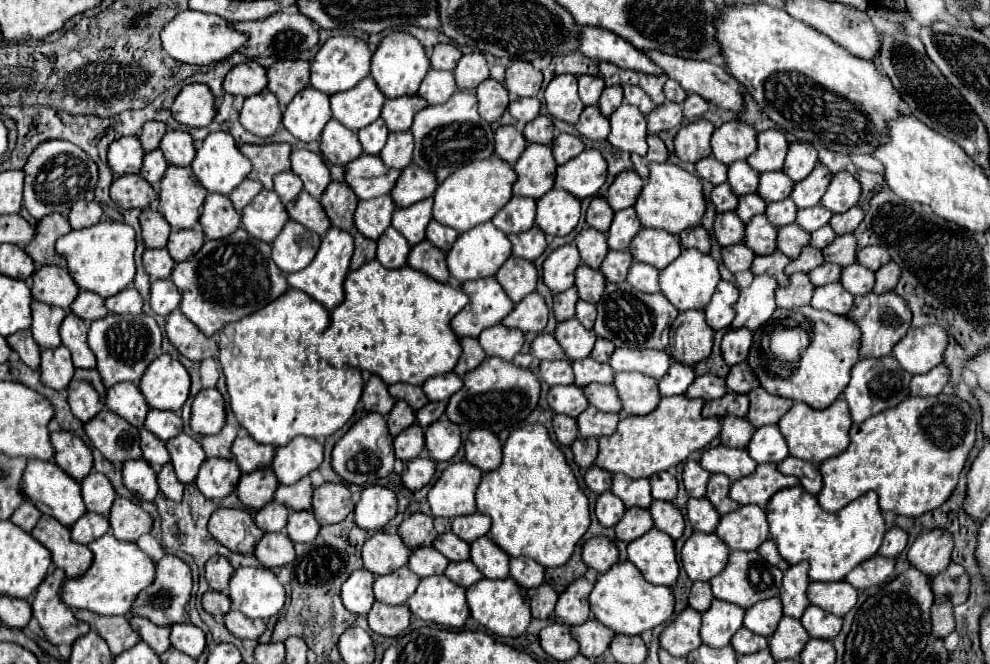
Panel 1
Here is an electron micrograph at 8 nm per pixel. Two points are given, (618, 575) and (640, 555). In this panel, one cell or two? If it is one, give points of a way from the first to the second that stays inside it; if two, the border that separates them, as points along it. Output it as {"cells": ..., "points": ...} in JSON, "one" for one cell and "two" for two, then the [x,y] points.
{"cells":"two","points":[[628,559],[637,566],[641,574],[649,582],[672,587]]}

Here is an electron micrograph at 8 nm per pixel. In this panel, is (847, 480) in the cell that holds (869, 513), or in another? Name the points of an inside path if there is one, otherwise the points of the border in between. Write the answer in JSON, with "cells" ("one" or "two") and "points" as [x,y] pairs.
{"cells":"two","points":[[817,497],[823,510],[837,513],[845,508],[847,504],[853,502],[853,500],[874,490],[879,495],[878,503],[882,511]]}

